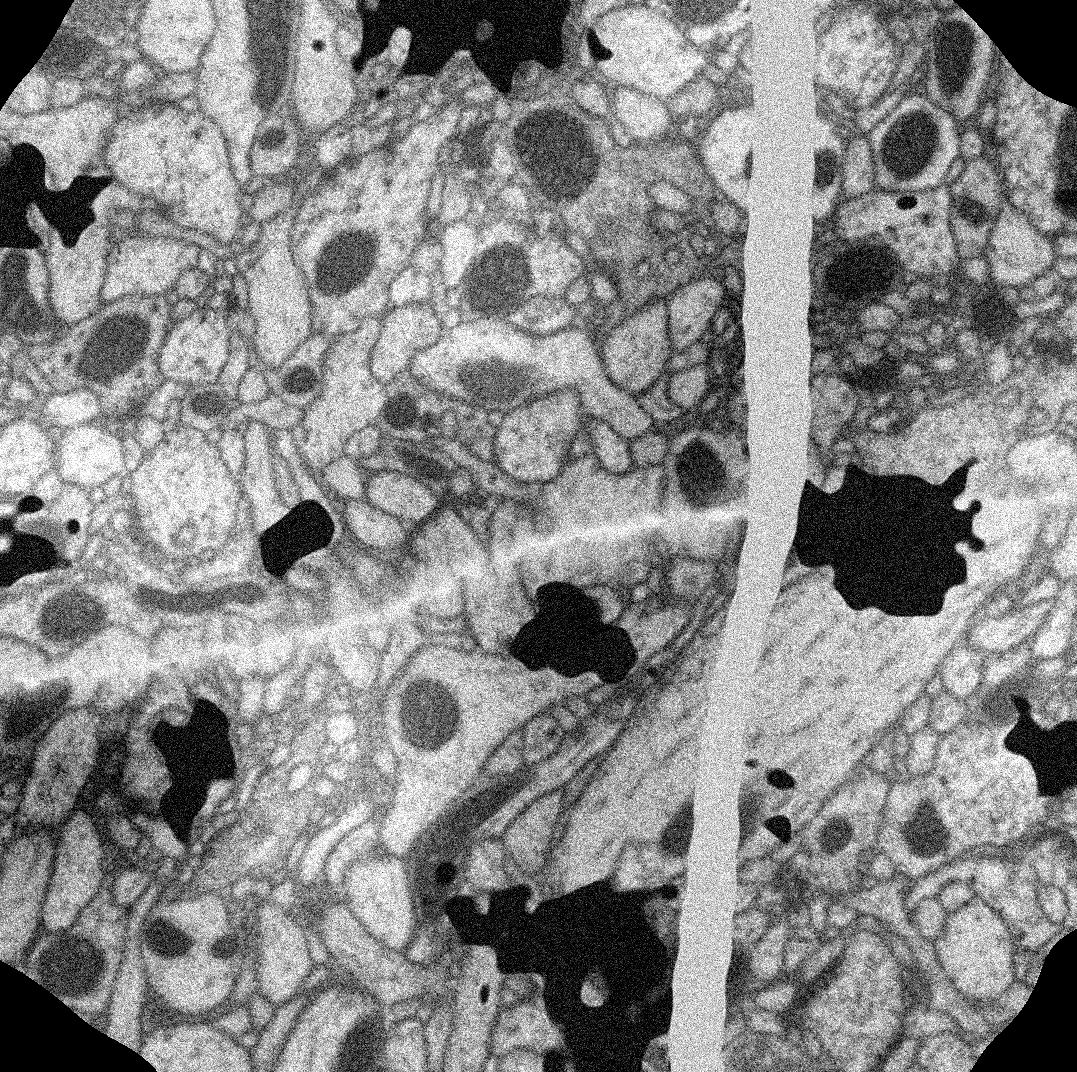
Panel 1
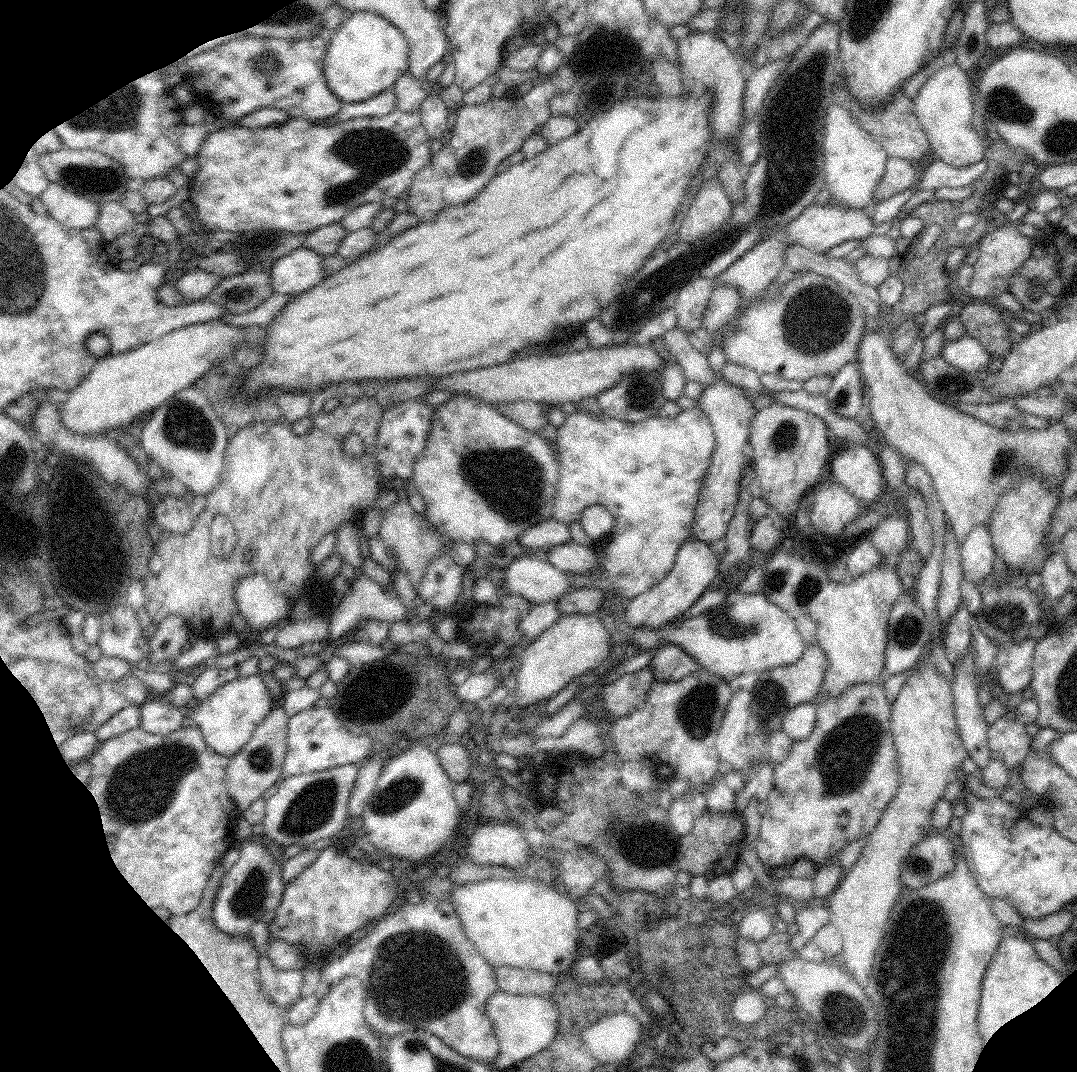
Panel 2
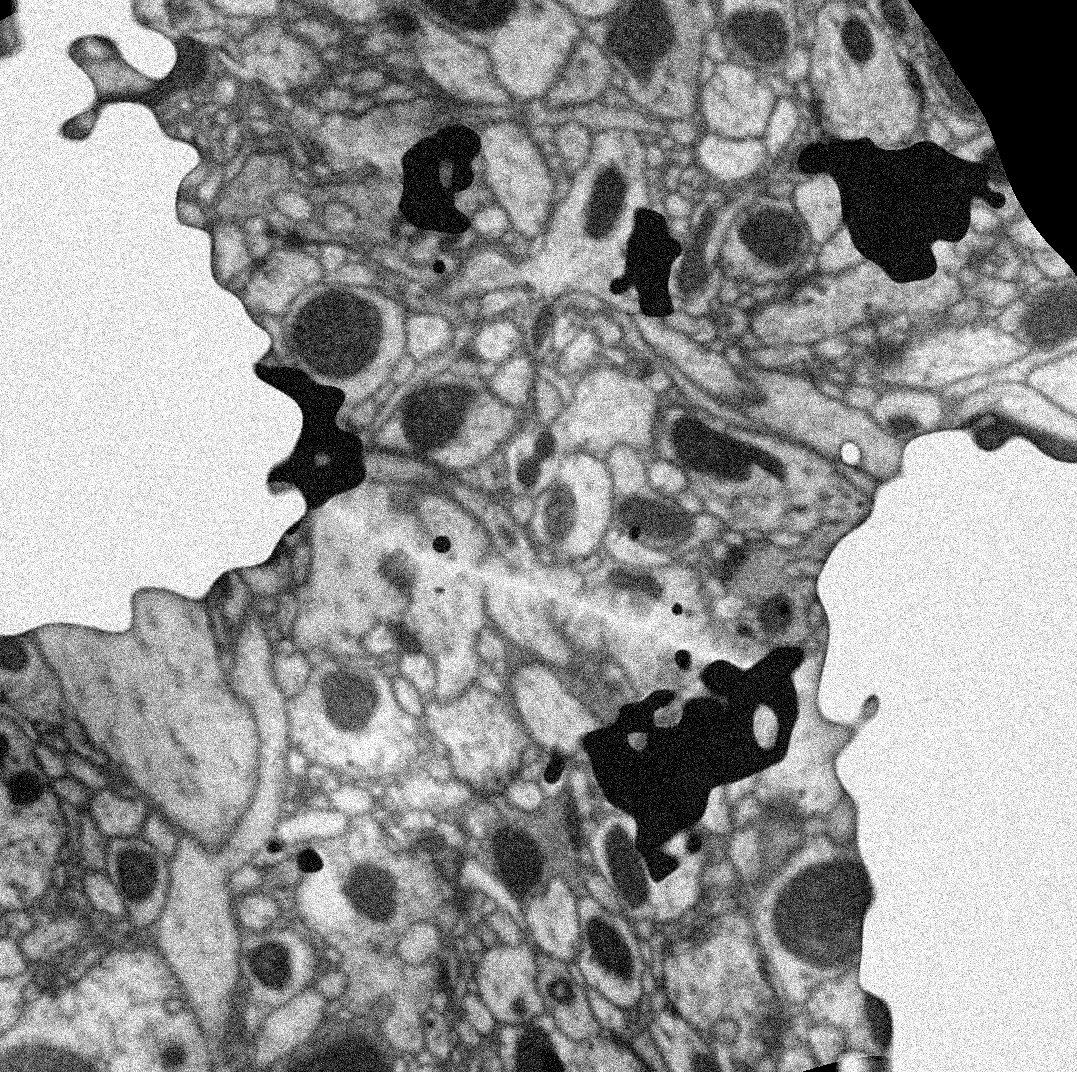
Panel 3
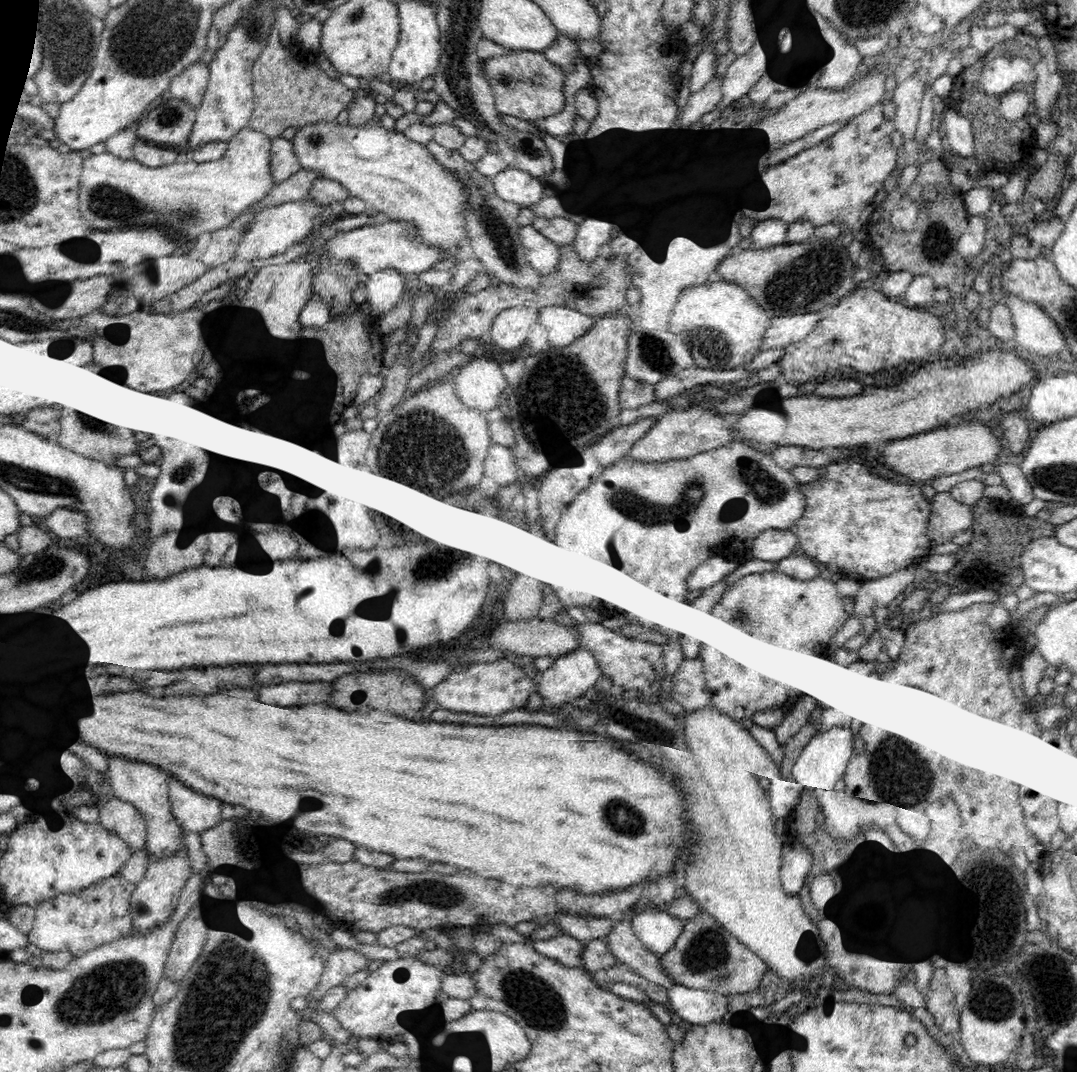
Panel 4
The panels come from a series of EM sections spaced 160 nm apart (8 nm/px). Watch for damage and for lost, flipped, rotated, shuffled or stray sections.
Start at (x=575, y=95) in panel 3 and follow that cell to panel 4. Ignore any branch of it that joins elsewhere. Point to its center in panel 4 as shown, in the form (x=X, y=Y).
(x=283, y=153)

